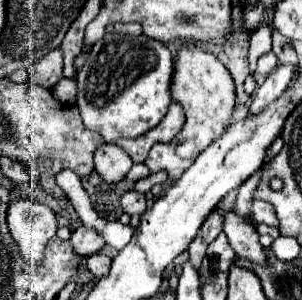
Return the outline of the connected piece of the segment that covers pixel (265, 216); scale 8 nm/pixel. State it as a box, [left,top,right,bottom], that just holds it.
[251,200,277,226]

